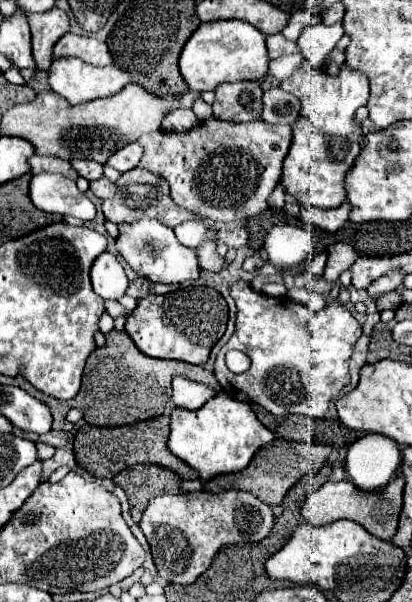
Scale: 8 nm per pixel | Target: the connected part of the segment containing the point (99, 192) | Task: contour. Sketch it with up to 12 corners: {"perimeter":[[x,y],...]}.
{"perimeter":[[107,177],[91,181],[91,191],[99,199],[109,199],[117,193],[115,183]]}

